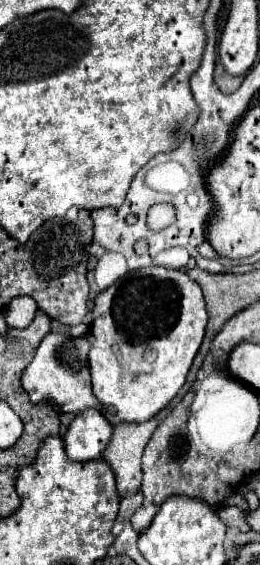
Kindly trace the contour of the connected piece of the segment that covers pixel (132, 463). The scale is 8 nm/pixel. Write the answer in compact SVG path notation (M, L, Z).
M163 409L161 413L157 413L157 417L153 417L153 421L145 425L117 425L113 429L113 437L105 447L105 453L101 453L101 459L107 461L113 469L121 499L135 495L139 491L143 449L159 421L163 421L167 415L169 411Z

